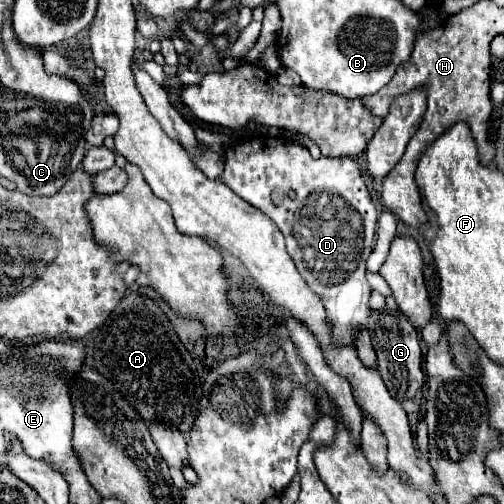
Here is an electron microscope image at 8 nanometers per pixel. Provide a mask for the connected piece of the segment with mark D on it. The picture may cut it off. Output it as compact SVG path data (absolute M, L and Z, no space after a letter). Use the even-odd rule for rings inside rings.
M253 138L249 142L235 144L225 152L225 172L219 178L237 196L247 200L251 206L259 208L267 218L271 218L285 236L287 252L293 258L299 274L305 278L309 288L321 296L327 316L333 322L333 342L353 344L353 336L359 326L369 320L369 294L371 288L365 278L365 262L373 250L373 236L377 228L377 208L371 200L367 184L363 180L363 168L359 158L349 156L321 156L313 160L309 150L291 138ZM271 192L283 192L283 200L275 206L271 202Z

